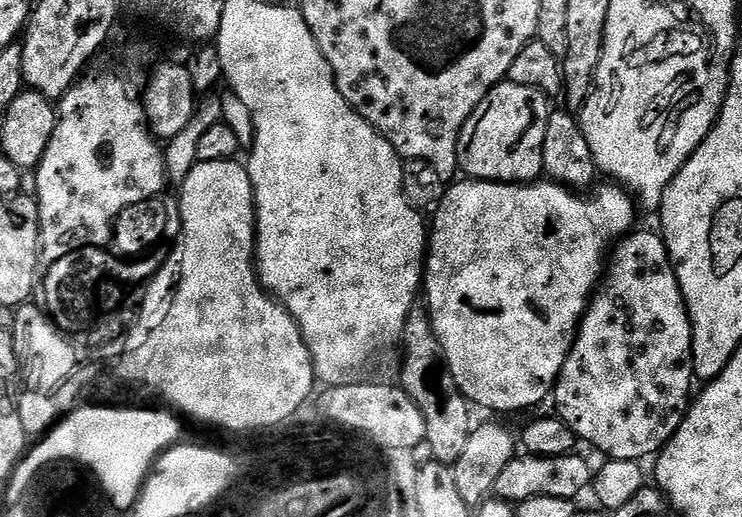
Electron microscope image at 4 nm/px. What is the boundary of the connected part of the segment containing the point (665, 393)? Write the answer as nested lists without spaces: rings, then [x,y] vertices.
[[[633,230],[623,237],[611,249],[610,259],[606,264],[606,271],[602,277],[602,283],[595,289],[594,295],[588,305],[587,312],[580,319],[580,329],[576,331],[576,340],[572,343],[570,354],[562,366],[559,378],[556,379],[554,389],[554,401],[556,400],[555,411],[560,419],[570,426],[570,430],[581,441],[593,444],[609,460],[639,460],[643,461],[644,456],[655,457],[660,449],[668,443],[668,439],[682,426],[684,415],[689,410],[690,401],[694,396],[694,373],[692,370],[692,323],[688,317],[688,307],[684,301],[684,295],[680,289],[680,283],[676,277],[676,271],[672,265],[670,254],[666,250],[666,242],[659,231],[639,232]]]

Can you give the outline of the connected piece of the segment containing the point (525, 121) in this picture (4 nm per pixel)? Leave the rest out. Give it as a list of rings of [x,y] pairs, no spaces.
[[[511,82],[495,84],[462,126],[462,134],[458,138],[459,171],[464,172],[465,177],[489,180],[492,184],[531,184],[539,181],[544,176],[542,142],[546,142],[546,126],[550,115],[548,104],[549,97],[530,86],[518,86]]]

